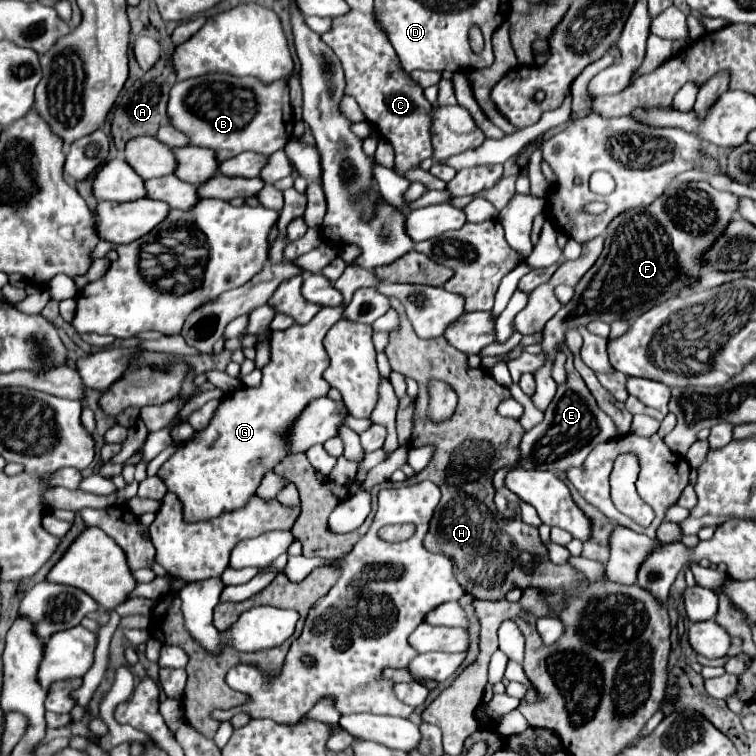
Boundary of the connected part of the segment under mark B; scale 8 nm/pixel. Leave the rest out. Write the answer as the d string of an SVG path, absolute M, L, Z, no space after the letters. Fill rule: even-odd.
M207 73L175 83L167 113L173 127L191 137L191 145L213 149L219 161L227 161L243 151L271 155L287 145L295 123L287 79L265 85L257 77L233 77L225 73Z

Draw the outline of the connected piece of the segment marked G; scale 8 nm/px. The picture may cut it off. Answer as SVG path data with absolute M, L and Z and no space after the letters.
M321 309L313 317L313 321L305 325L295 323L285 331L275 331L271 341L271 361L263 369L265 375L261 385L255 389L237 389L233 393L227 393L215 409L209 425L201 431L195 431L195 435L189 441L181 443L177 451L163 463L163 467L159 469L159 477L167 485L167 489L179 497L183 505L183 519L187 523L215 519L223 513L245 507L247 501L255 495L255 489L259 487L265 473L273 471L275 465L289 455L285 441L293 423L313 399L325 397L329 391L329 385L323 379L323 371L329 367L329 355L323 347L323 337L341 317L343 309Z

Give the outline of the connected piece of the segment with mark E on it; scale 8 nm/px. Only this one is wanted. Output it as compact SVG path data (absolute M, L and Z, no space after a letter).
M561 344L562 350L567 354L565 369L567 372L567 381L561 383L557 387L555 399L549 403L549 407L545 409L545 417L541 423L537 423L535 427L531 427L529 431L525 431L523 439L521 439L521 459L517 465L513 467L503 467L493 475L493 485L495 489L501 489L505 485L505 475L515 469L515 467L523 467L523 469L541 469L541 471L553 471L553 473L563 473L569 467L581 467L585 457L589 455L589 451L603 441L611 441L613 437L617 437L617 427L611 421L609 415L605 415L593 395L589 393L585 381L581 379L581 375L575 371L574 355L568 351L565 344Z

